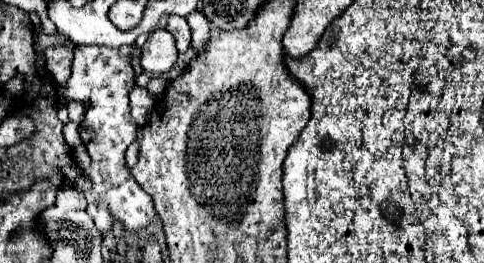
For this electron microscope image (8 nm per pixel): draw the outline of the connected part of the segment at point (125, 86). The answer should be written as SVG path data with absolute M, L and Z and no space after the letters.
M77 45L73 59L73 73L63 89L65 97L85 97L87 111L79 125L81 141L87 147L91 157L91 165L83 171L91 189L85 193L87 213L93 217L97 231L103 235L113 229L113 219L123 223L125 231L135 233L137 229L145 229L153 217L155 207L151 197L137 185L127 163L125 149L135 139L135 121L129 115L129 91L135 87L135 73L129 63L129 57L137 53L137 45L129 45L125 49L111 49L99 45Z

